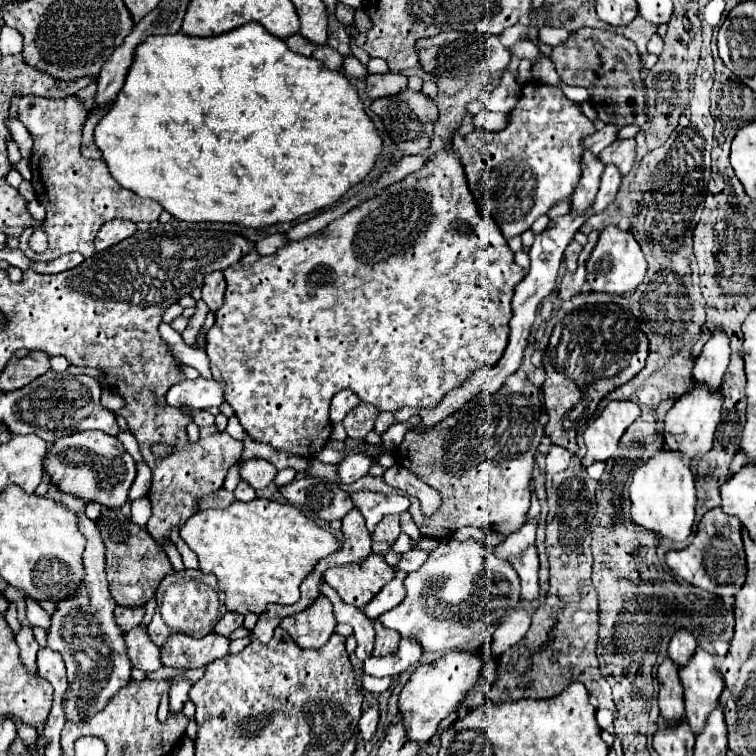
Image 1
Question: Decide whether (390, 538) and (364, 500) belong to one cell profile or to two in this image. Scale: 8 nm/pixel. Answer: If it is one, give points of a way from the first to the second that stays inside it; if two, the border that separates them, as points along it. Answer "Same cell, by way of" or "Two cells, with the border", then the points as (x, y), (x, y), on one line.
Two cells, with the border (371, 532), (374, 532), (376, 525), (380, 523), (380, 521), (386, 515), (400, 516)

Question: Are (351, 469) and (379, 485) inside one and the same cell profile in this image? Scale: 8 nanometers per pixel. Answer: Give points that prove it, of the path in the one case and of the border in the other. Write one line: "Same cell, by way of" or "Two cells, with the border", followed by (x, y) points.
Two cells, with the border (342, 487), (346, 485), (351, 485), (352, 483), (359, 481), (362, 477), (365, 477), (368, 474)

